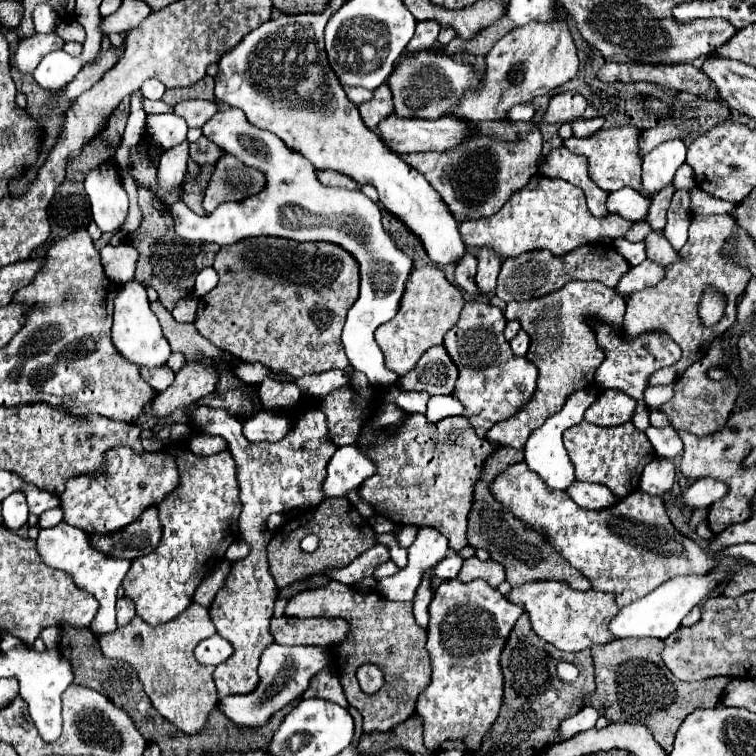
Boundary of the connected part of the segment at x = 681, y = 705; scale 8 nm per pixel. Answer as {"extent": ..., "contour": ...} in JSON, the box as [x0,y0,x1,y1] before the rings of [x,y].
{"extent":[585,639,729,753],"contour":[[[617,639],[607,645],[593,645],[595,661],[595,693],[585,697],[585,705],[595,707],[611,723],[629,721],[649,725],[655,741],[669,753],[673,739],[683,719],[695,709],[713,709],[719,705],[721,693],[729,683],[729,677],[711,677],[703,681],[679,681],[663,663],[661,651],[663,641],[659,639]]]}

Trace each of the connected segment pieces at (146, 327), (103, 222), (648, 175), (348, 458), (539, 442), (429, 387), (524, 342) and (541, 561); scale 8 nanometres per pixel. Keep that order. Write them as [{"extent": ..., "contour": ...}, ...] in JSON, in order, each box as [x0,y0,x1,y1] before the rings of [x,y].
[{"extent":[113,281,171,367],"contour":[[[137,281],[123,283],[119,287],[119,297],[115,299],[115,313],[113,313],[113,345],[121,351],[125,359],[139,367],[159,367],[165,365],[171,347],[161,333],[159,321],[151,310],[146,290]]]},{"extent":[85,165,129,233],"contour":[[[109,165],[93,169],[85,179],[85,189],[91,201],[91,213],[97,227],[103,233],[119,231],[127,217],[129,205],[119,171]]]},{"extent":[643,139,687,193],"contour":[[[671,139],[647,153],[643,157],[643,187],[657,193],[671,183],[675,171],[685,163],[685,151],[687,147],[681,139]]]},{"extent":[323,445,377,497],"contour":[[[361,445],[339,447],[327,465],[323,491],[327,497],[345,497],[351,489],[357,489],[365,479],[373,477],[373,473],[377,473],[377,467]]]},{"extent":[525,387,597,491],"contour":[[[587,387],[587,389],[577,389],[577,391],[573,391],[573,393],[567,397],[563,409],[557,411],[555,415],[551,415],[539,429],[535,429],[535,431],[531,433],[527,445],[525,445],[525,463],[527,463],[529,469],[531,469],[533,473],[537,473],[551,489],[567,491],[567,489],[573,485],[573,481],[575,481],[575,467],[573,467],[573,463],[571,463],[571,459],[569,459],[569,455],[567,455],[567,451],[565,451],[565,447],[563,447],[563,439],[561,439],[561,437],[563,437],[563,431],[565,431],[565,429],[569,429],[569,427],[573,427],[573,425],[577,425],[577,423],[583,421],[583,413],[585,413],[585,409],[595,401],[595,397],[597,397],[597,389],[595,389],[595,387],[593,387],[593,389]]]},{"extent":[395,345,457,395],"contour":[[[443,345],[431,347],[413,371],[399,377],[395,387],[401,391],[425,391],[429,395],[451,395],[457,381],[457,367],[449,361]]]},{"extent":[511,329,529,355],"contour":[[[521,329],[519,333],[517,333],[517,337],[511,341],[511,349],[513,349],[513,353],[515,355],[525,355],[527,353],[527,349],[529,349],[529,337],[527,337],[527,333]]]},{"extent":[467,445,591,591],"contour":[[[499,445],[485,461],[481,469],[481,477],[475,483],[473,489],[473,505],[469,511],[469,523],[467,523],[467,541],[475,549],[487,549],[491,557],[501,563],[507,571],[507,581],[511,585],[523,585],[525,581],[565,581],[573,585],[573,589],[587,591],[591,587],[589,579],[583,577],[583,573],[567,563],[563,555],[555,551],[555,547],[549,543],[545,535],[525,525],[521,519],[517,519],[509,509],[505,509],[489,491],[489,485],[493,479],[507,469],[509,465],[523,461],[523,449],[513,449],[507,445]]]}]

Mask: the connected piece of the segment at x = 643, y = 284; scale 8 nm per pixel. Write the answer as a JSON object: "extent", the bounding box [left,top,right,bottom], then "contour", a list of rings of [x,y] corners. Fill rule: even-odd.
{"extent":[615,259,665,295],"contour":[[[645,259],[641,265],[631,267],[625,273],[625,277],[621,277],[615,291],[619,295],[631,295],[635,291],[657,285],[659,281],[663,281],[663,277],[665,277],[665,265],[659,265],[659,263],[651,261],[651,259]]]}

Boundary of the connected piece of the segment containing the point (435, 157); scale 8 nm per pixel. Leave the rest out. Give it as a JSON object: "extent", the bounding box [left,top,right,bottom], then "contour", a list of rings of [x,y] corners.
{"extent":[401,129,543,223],"contour":[[[531,129],[527,137],[515,139],[515,141],[503,141],[499,137],[491,137],[481,131],[477,131],[477,133],[473,131],[455,149],[449,149],[443,153],[405,153],[405,155],[401,155],[401,159],[425,175],[425,179],[433,185],[433,189],[439,191],[439,195],[451,209],[455,221],[463,223],[469,219],[483,219],[483,217],[495,215],[511,199],[513,193],[517,193],[519,189],[523,189],[529,183],[529,179],[539,171],[537,161],[541,157],[541,147],[543,147],[541,141],[543,139],[541,139],[539,129]]]}

